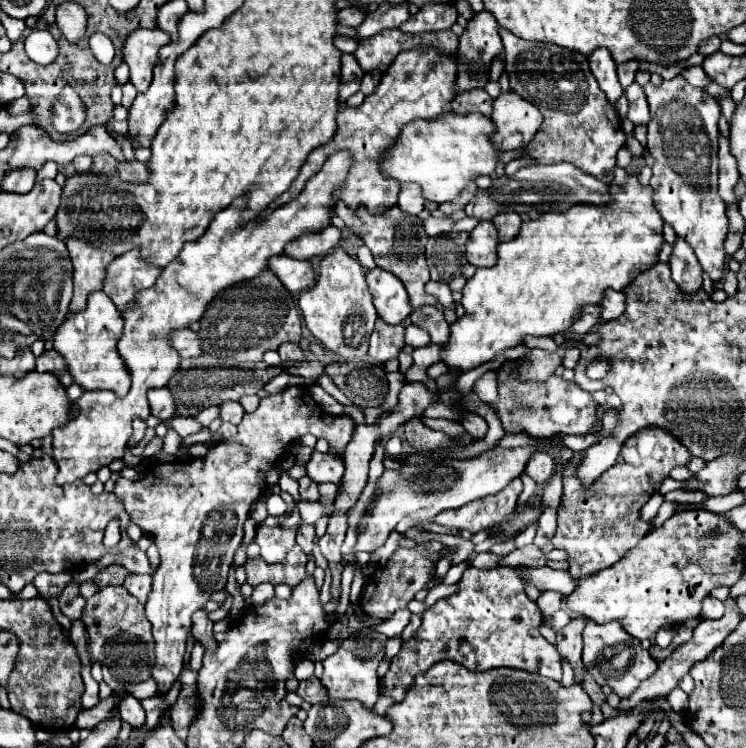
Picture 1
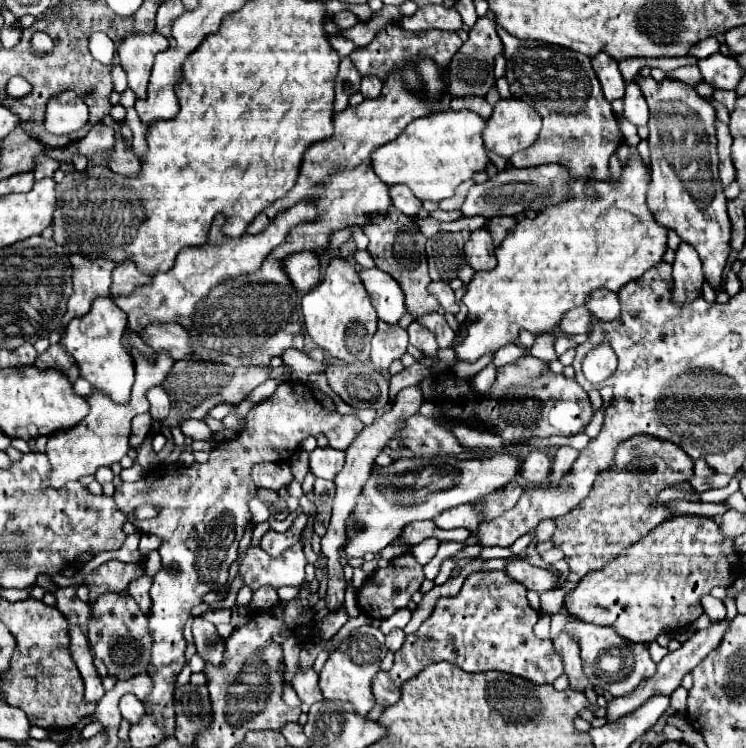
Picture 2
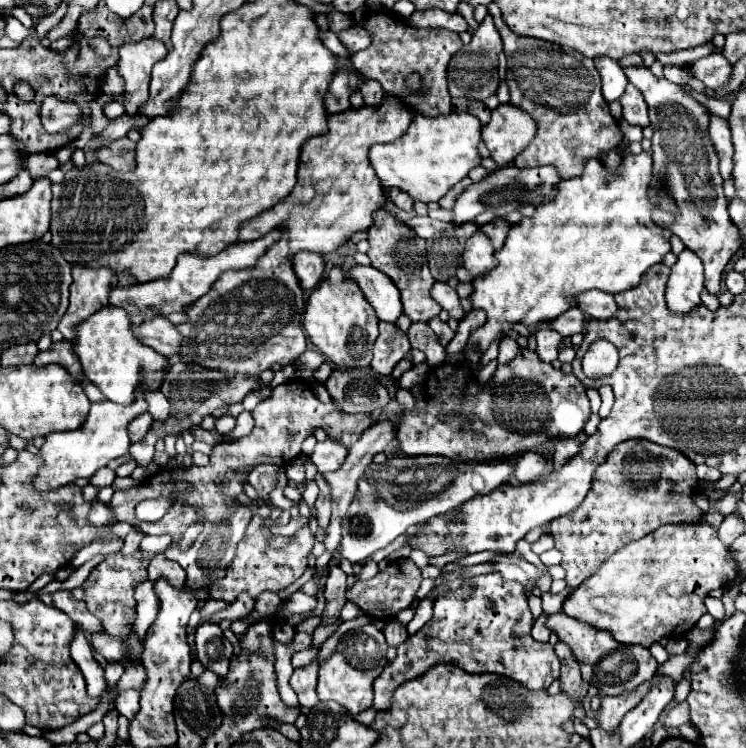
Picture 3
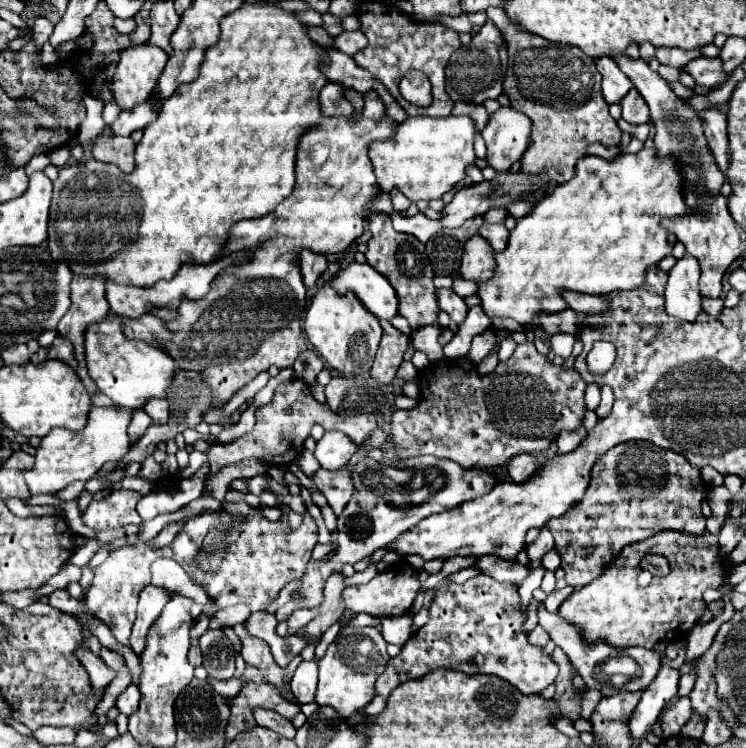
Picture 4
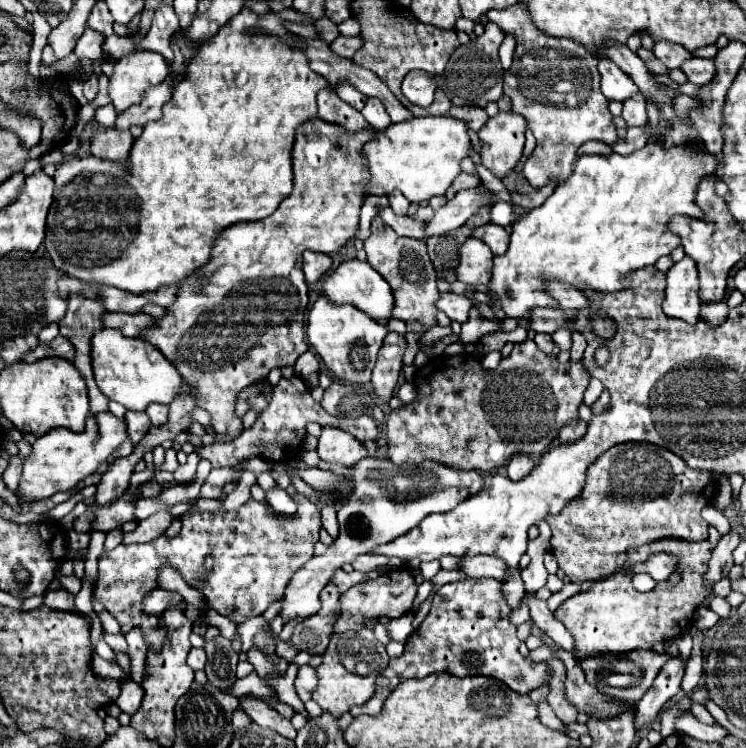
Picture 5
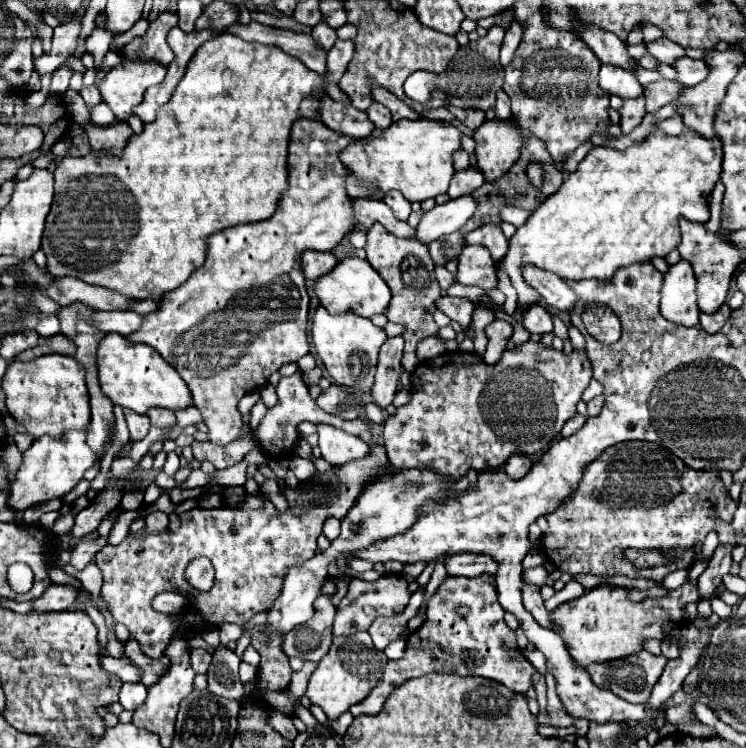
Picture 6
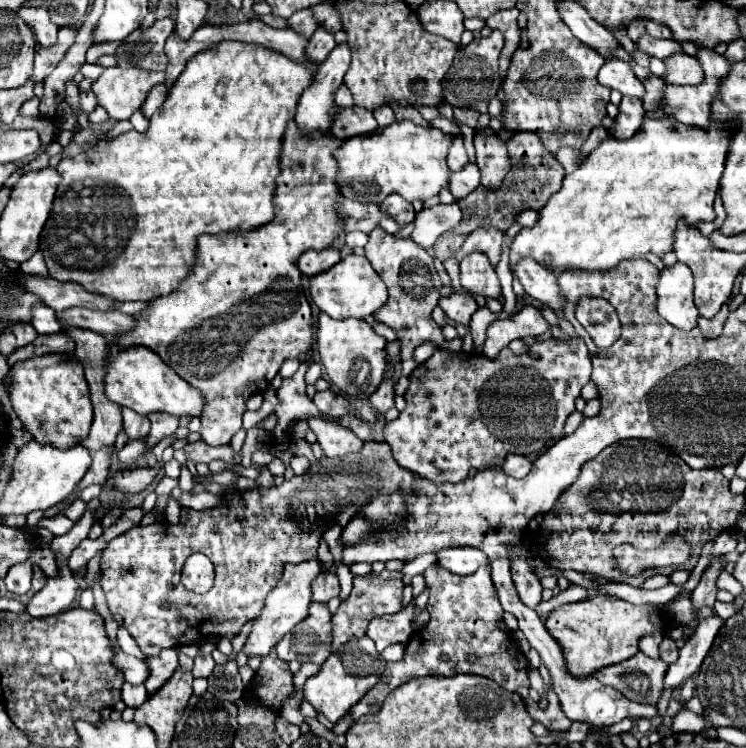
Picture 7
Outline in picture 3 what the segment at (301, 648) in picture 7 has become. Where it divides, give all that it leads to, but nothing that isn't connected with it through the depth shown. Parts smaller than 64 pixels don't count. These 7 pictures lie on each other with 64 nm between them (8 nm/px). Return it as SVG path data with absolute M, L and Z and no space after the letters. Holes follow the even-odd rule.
M332 558L330 562L330 576L326 582L326 608L324 608L324 616L322 616L322 624L332 624L334 620L338 620L340 610L346 602L346 574L342 572L342 568L336 564L336 560Z

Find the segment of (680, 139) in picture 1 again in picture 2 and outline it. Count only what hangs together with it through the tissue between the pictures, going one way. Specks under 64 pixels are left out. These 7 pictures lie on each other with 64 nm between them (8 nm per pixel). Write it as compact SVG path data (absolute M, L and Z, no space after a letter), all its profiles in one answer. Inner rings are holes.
M636 76L634 82L640 86L648 106L650 106L650 120L648 120L648 144L650 144L650 156L652 156L652 180L648 190L648 208L656 216L656 220L676 230L676 234L688 242L700 256L704 266L704 276L710 282L712 288L718 288L722 284L722 272L730 254L730 220L726 214L726 196L722 192L720 180L718 180L718 154L716 154L716 110L710 104L708 98L700 96L692 86L680 82L680 80L668 80L654 82L652 76L640 78Z

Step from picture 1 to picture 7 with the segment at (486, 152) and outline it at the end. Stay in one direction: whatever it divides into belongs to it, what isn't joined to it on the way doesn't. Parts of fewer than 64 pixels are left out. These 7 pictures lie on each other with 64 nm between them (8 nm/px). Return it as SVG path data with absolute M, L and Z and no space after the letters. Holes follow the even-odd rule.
M410 120L394 122L386 128L378 128L366 136L348 138L336 152L340 174L338 184L342 196L358 202L380 204L388 194L396 192L408 202L426 200L436 196L448 186L450 168L446 154L454 142L454 134L446 134L434 126L418 126Z

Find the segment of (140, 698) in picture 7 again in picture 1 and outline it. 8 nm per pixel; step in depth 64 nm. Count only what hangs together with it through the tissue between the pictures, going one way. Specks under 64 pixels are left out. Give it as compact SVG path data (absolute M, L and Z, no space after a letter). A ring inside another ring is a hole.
M126 696L120 702L120 716L124 722L128 722L130 726L142 726L146 716L144 716L144 708L140 704L140 700L136 700L134 696Z

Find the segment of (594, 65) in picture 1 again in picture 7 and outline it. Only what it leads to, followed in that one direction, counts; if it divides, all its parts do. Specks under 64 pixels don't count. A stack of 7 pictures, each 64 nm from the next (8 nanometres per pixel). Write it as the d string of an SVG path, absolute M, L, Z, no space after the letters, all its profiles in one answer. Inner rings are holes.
M622 60L606 62L598 72L598 80L600 80L600 84L604 84L612 90L618 90L624 96L636 96L636 98L644 96L642 82L634 76L630 66Z

